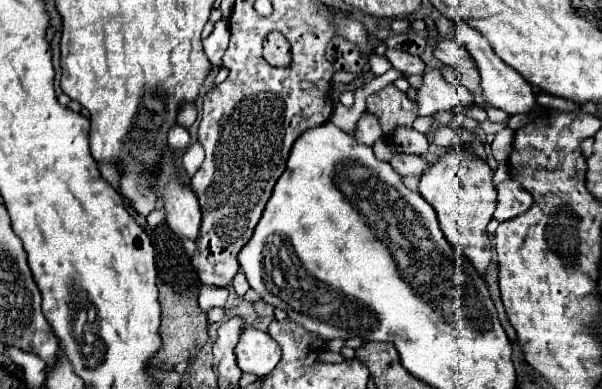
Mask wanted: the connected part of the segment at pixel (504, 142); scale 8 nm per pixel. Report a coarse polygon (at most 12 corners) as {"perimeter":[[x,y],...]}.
{"perimeter":[[505,127],[491,143],[497,163],[505,163],[511,151],[513,129]]}

